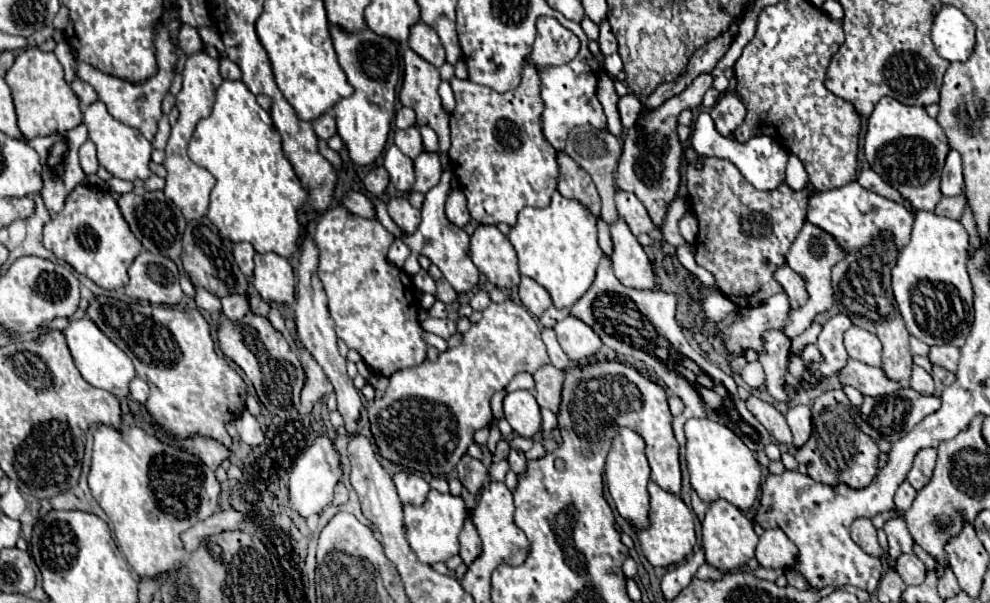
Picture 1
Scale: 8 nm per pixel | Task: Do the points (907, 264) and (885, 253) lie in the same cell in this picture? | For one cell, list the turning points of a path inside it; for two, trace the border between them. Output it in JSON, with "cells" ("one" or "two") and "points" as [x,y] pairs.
{"cells":"two","points":[[899,250],[899,257],[896,261],[896,266],[892,269],[891,272],[891,284],[894,297],[896,298],[898,309],[902,314],[909,336]]}

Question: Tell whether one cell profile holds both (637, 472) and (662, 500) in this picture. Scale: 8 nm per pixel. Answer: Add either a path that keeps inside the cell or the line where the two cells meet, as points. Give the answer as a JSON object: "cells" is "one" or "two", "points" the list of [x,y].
{"cells":"two","points":[[635,529],[646,528],[649,523],[648,511],[650,498],[648,495],[647,486],[651,480]]}

